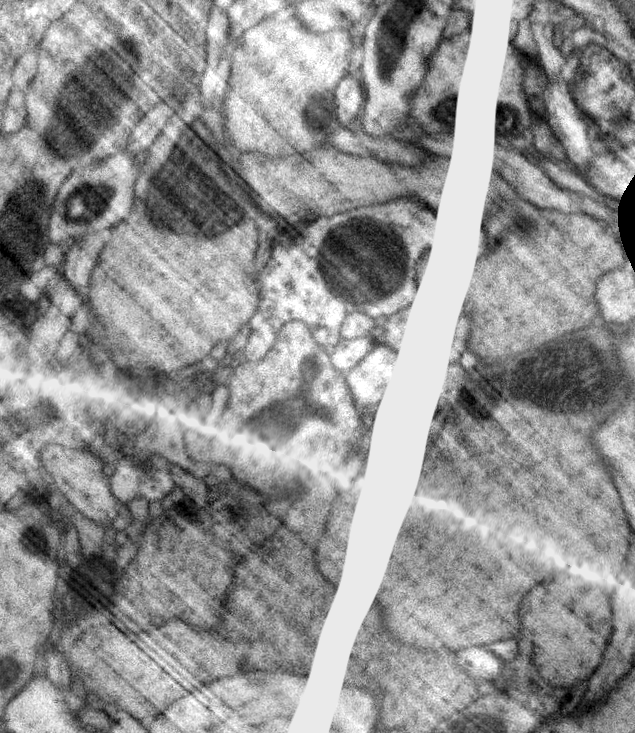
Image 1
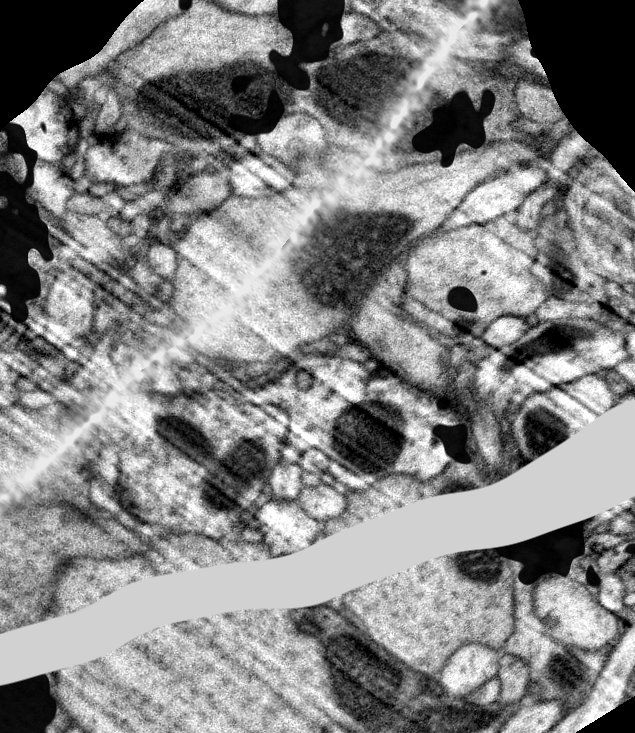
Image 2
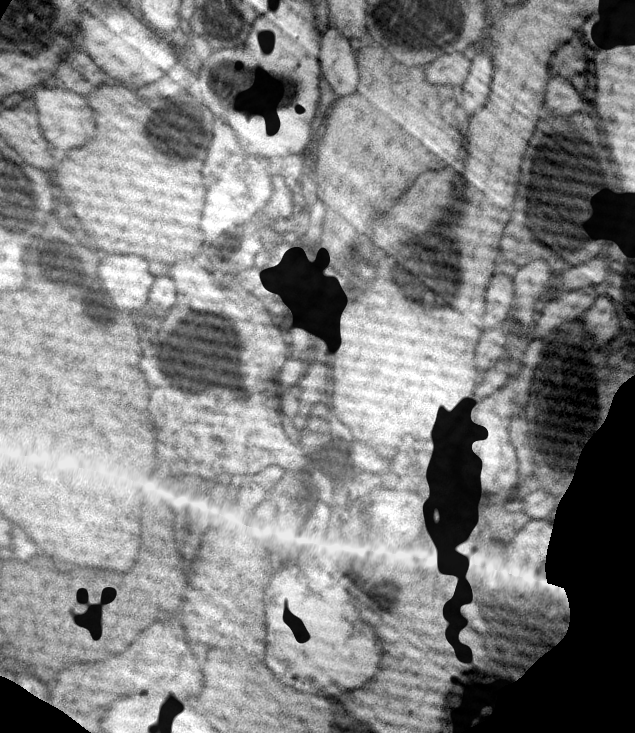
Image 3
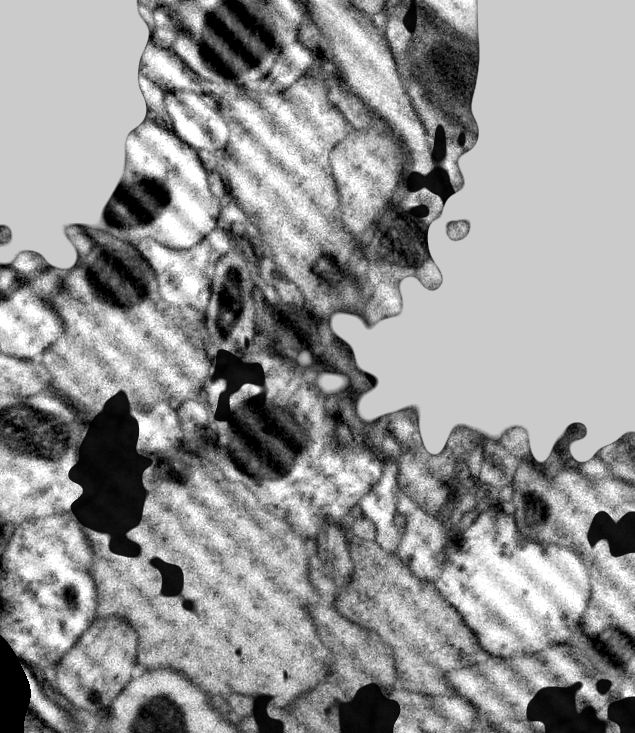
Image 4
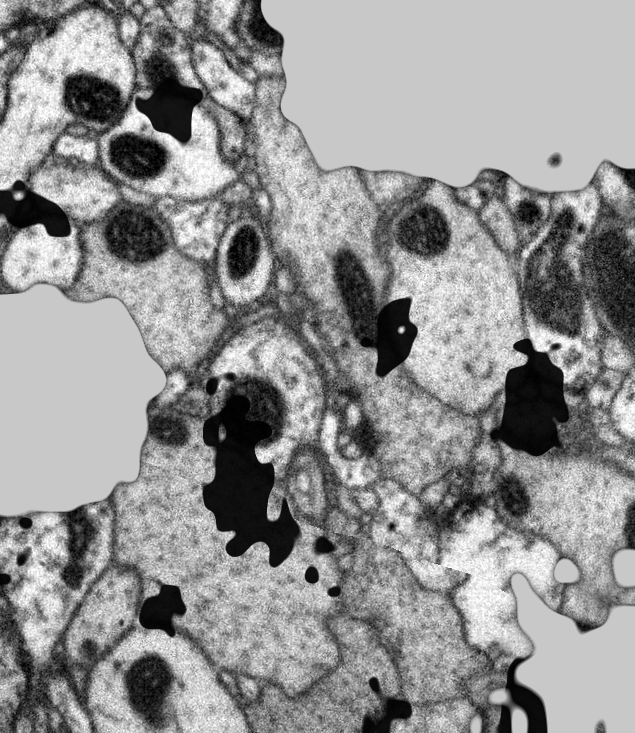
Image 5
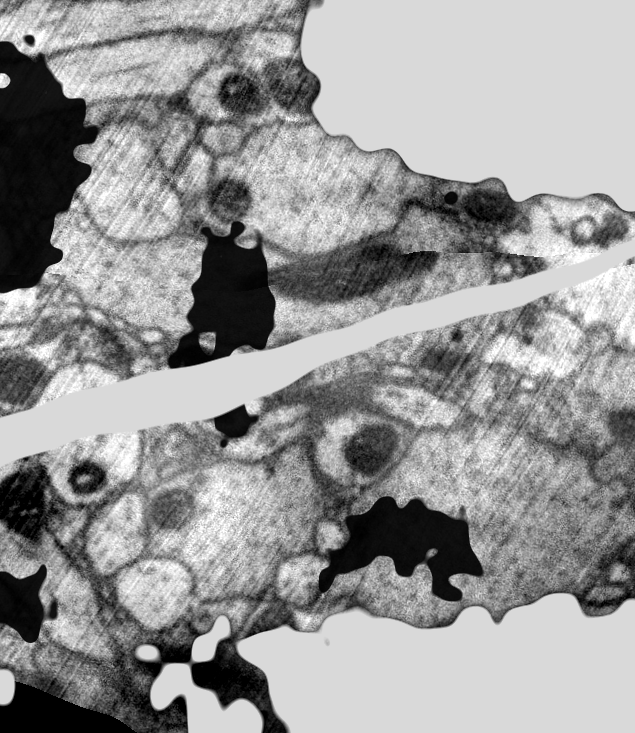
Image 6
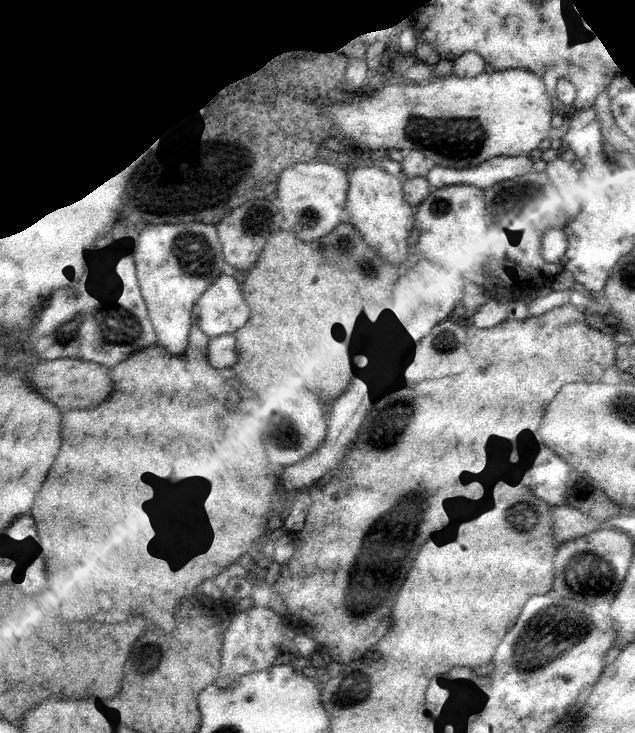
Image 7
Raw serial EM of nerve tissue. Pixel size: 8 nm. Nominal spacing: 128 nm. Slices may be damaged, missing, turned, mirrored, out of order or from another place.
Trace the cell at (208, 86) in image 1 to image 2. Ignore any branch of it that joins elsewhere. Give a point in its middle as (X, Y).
(498, 196)

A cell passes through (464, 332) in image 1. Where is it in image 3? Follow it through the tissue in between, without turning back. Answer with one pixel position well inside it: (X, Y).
(213, 370)

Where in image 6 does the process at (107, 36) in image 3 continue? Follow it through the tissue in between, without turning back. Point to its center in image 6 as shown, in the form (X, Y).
(115, 537)

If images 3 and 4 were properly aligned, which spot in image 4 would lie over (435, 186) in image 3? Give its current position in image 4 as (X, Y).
(348, 161)

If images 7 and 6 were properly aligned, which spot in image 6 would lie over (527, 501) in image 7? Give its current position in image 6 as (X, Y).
(226, 203)

